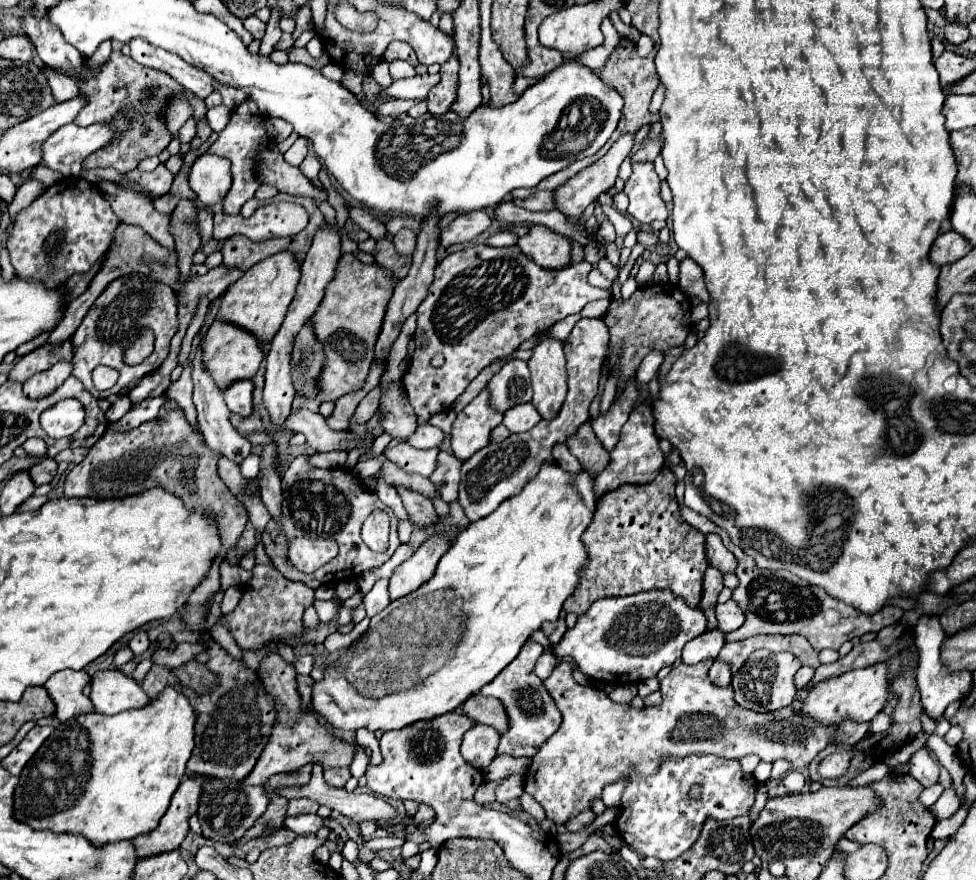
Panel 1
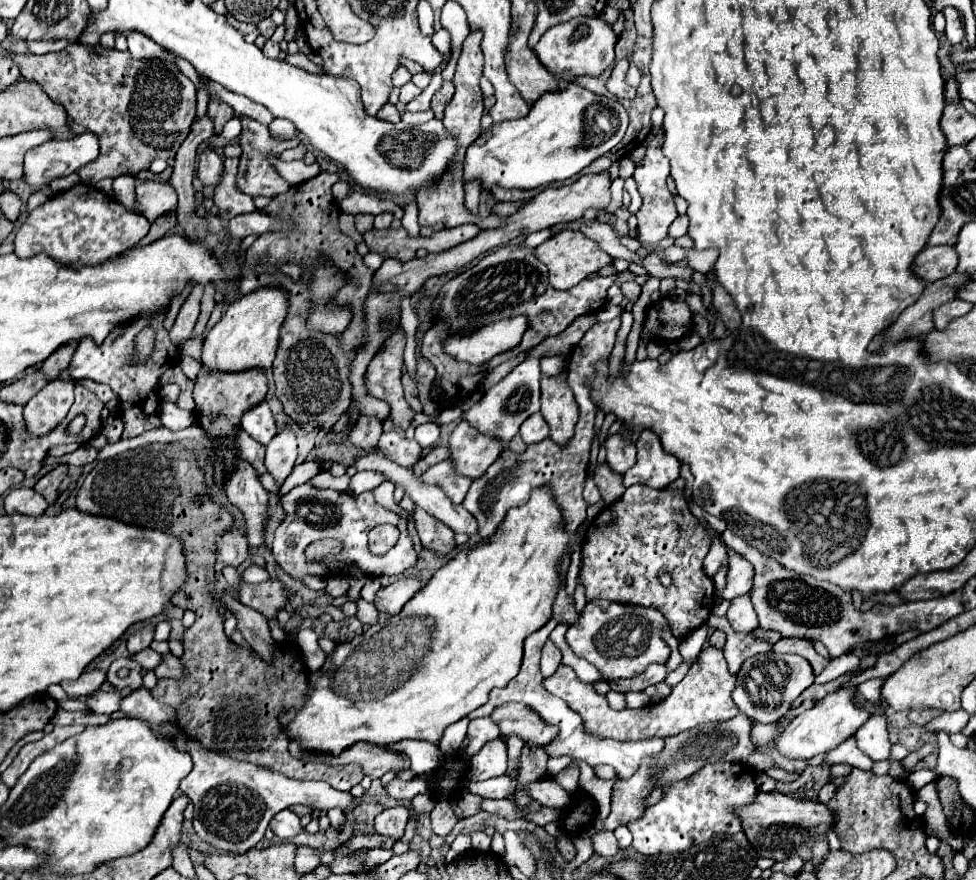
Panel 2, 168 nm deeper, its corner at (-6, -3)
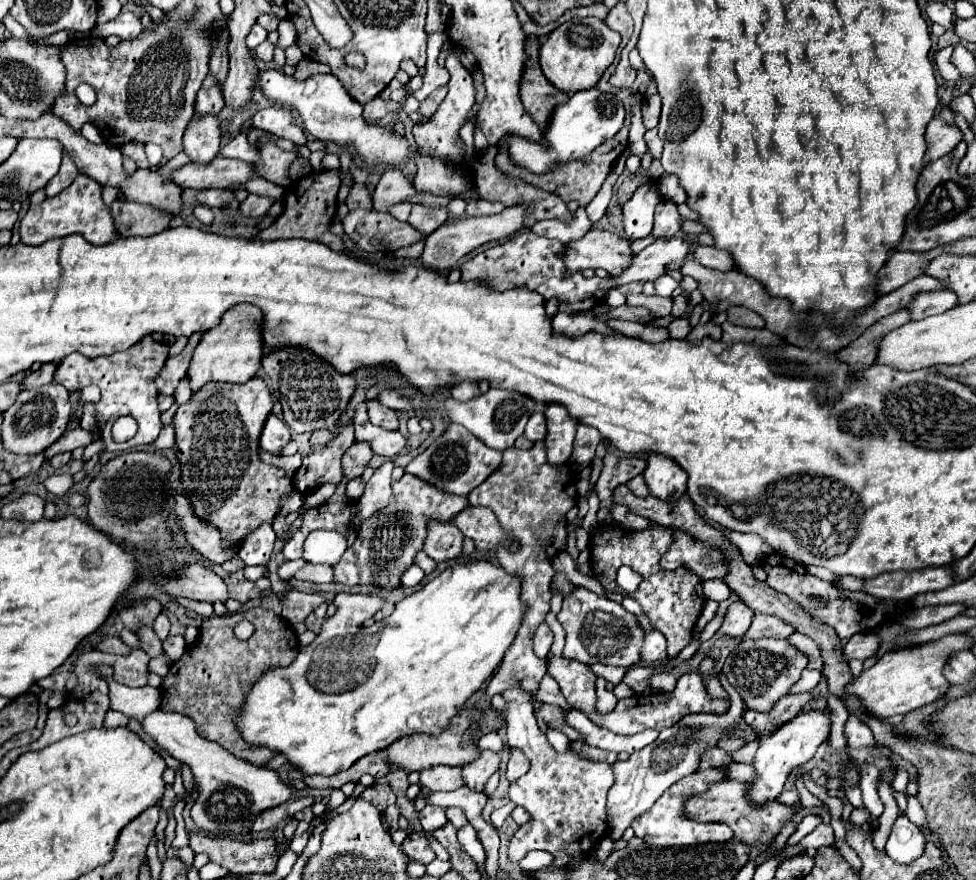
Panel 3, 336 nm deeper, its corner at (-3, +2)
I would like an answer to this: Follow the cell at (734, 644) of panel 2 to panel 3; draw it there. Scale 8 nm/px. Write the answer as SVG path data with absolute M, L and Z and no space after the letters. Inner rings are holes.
M755 615L749 631L743 639L761 639L761 637L777 637L787 639L791 633L795 633L795 627L781 621L775 615Z

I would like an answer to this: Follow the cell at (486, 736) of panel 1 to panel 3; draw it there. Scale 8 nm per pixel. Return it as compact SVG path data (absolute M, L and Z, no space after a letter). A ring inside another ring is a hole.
M481 751L479 759L463 767L463 781L469 789L483 793L487 779L499 769L499 755L493 751Z

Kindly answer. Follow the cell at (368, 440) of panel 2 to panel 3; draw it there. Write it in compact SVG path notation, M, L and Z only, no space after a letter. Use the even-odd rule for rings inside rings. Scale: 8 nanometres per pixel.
M355 443L351 445L343 455L343 473L347 479L357 479L363 475L363 471L369 467L369 461L373 457L373 451L367 443Z

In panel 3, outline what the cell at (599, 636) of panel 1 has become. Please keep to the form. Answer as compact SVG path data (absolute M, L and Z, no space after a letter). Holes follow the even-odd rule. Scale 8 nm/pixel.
M575 587L563 599L563 609L559 611L557 619L567 633L563 657L581 661L585 665L601 663L601 665L615 665L615 667L631 667L639 663L643 631L637 627L637 617L625 611L623 605L599 597L597 593L585 587Z

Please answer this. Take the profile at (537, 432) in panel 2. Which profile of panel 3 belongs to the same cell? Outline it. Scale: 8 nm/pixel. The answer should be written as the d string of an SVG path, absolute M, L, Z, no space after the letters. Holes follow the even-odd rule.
M535 411L529 421L527 421L527 427L525 427L525 437L529 441L543 441L545 439L545 415L543 411Z

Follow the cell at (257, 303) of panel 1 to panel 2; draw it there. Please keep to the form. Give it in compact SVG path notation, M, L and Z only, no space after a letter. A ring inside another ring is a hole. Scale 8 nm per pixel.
M262 286L226 308L220 322L208 332L202 348L202 364L210 370L234 372L248 368L270 368L278 350L282 322L288 310L288 292L280 286Z

